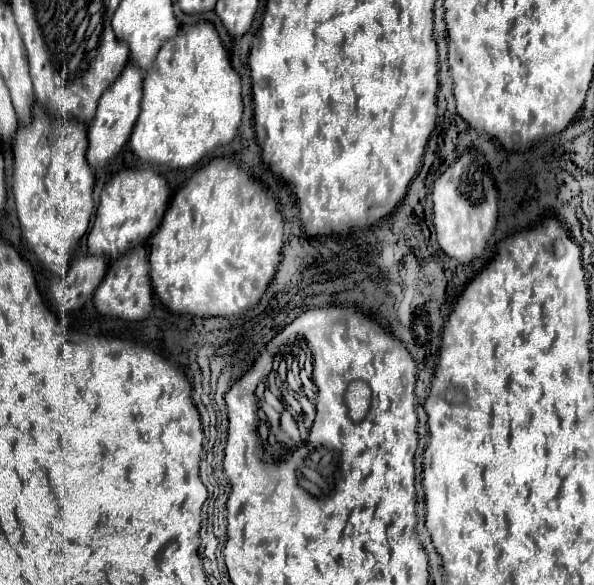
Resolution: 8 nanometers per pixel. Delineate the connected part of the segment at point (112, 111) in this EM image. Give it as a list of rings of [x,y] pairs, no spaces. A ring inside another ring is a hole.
[[[132,62],[126,64],[126,68],[120,72],[116,82],[104,92],[100,98],[96,118],[88,128],[88,152],[86,158],[92,168],[102,168],[110,160],[118,156],[122,146],[128,142],[132,128],[140,116],[140,100],[142,100],[142,80],[144,72],[138,70],[138,66],[132,66]]]

